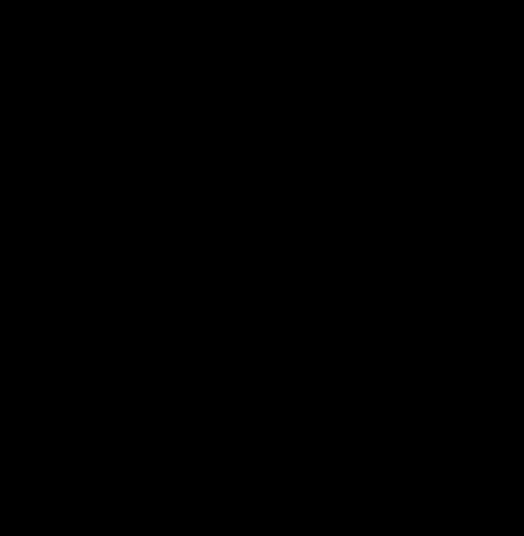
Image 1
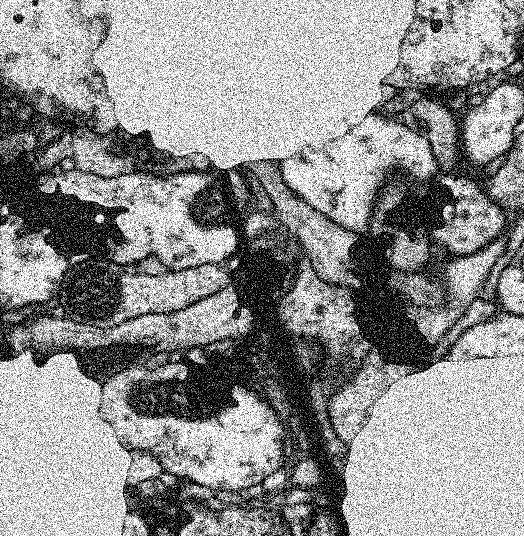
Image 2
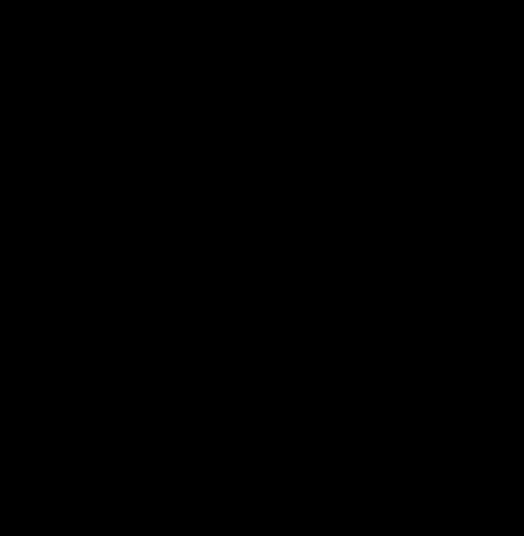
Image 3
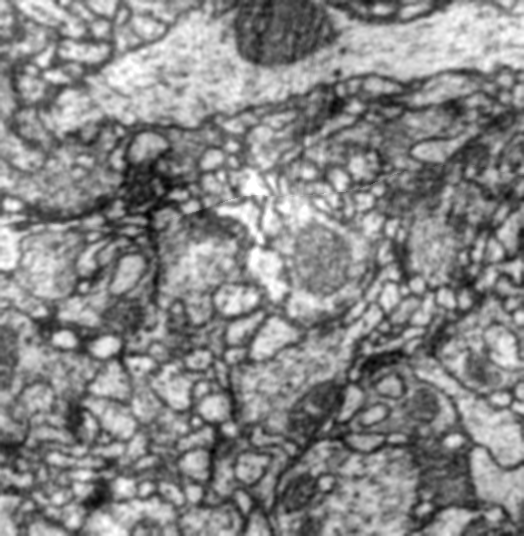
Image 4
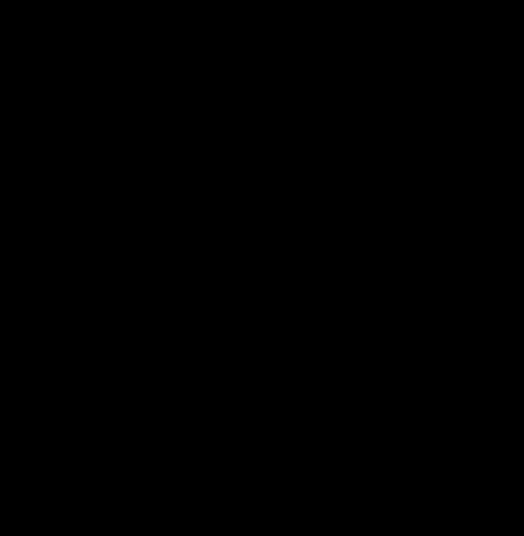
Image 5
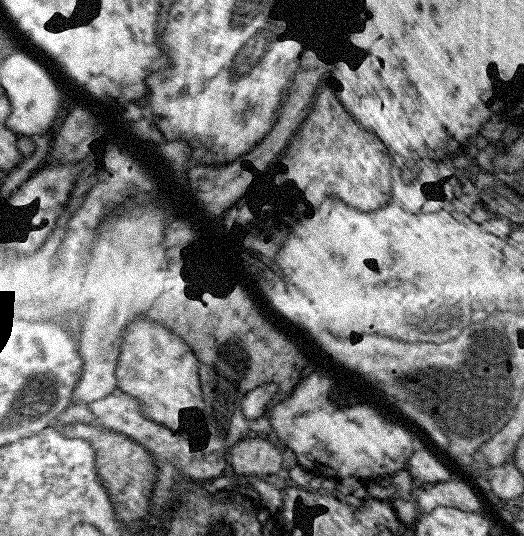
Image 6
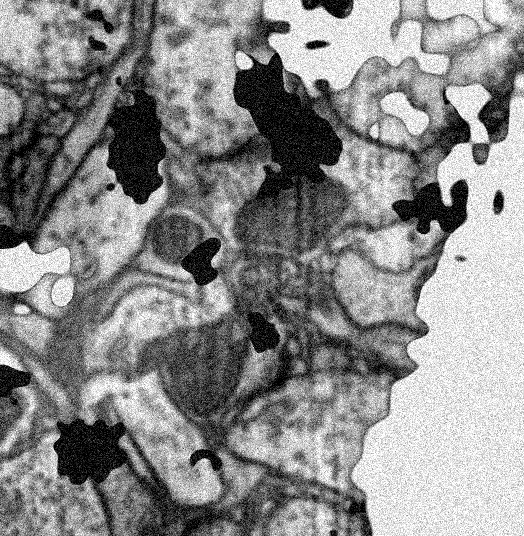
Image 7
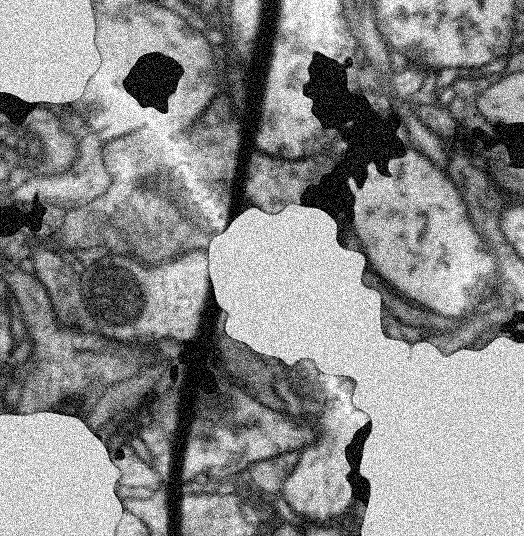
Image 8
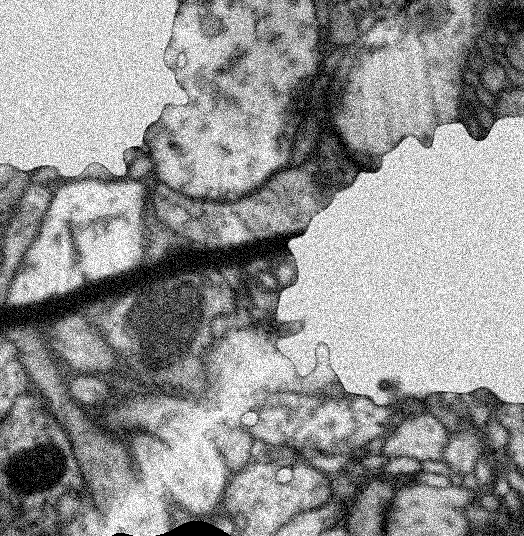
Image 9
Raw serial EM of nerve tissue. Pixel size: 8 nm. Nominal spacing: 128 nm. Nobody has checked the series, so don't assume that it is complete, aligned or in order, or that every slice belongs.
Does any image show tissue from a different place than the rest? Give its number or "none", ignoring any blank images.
4

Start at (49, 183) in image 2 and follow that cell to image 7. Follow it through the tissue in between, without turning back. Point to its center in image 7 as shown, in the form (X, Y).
(394, 243)

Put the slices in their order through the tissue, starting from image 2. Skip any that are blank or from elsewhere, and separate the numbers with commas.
2, 6, 7, 8, 9

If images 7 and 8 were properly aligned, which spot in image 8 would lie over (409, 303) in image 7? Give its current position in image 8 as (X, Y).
(147, 308)

